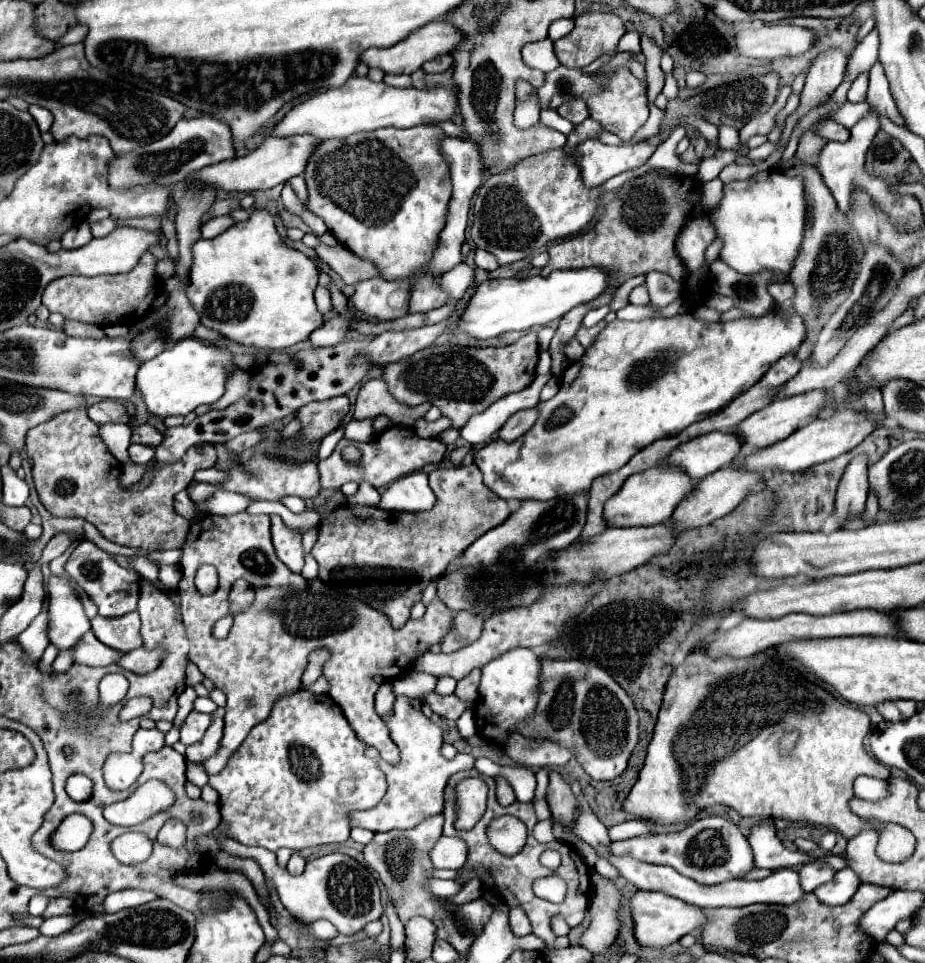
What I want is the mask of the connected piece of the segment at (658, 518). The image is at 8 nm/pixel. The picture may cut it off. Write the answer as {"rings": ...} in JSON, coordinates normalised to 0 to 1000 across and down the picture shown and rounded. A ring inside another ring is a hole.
{"rings":[[[709,484],[705,488],[681,494],[672,509],[664,513],[653,525],[653,538],[657,546],[707,546],[709,542],[720,542],[731,525],[750,509],[752,498],[742,492],[739,486],[731,484]]]}

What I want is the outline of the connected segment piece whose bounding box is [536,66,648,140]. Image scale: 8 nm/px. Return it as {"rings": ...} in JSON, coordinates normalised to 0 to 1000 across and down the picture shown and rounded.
{"rings":[[[603,69],[601,73],[590,77],[588,89],[579,93],[586,112],[603,114],[610,106],[618,100],[629,102],[636,108],[638,123],[651,129],[655,135],[664,135],[670,145],[681,145],[685,135],[690,135],[701,125],[701,102],[698,102],[698,87],[690,83],[679,71],[668,71],[657,77],[631,77],[627,71]]]}

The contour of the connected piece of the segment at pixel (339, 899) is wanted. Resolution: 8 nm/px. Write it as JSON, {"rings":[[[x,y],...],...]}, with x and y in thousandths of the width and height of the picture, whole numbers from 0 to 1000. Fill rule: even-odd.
{"rings":[[[240,868],[236,874],[238,874],[238,881],[251,889],[277,893],[281,897],[285,910],[290,914],[294,914],[298,928],[301,928],[303,937],[307,939],[307,943],[320,953],[326,953],[331,957],[352,953],[363,962],[363,966],[368,970],[383,970],[383,968],[391,966],[398,957],[409,955],[415,949],[415,943],[411,937],[411,922],[409,922],[404,910],[398,906],[396,899],[391,899],[389,895],[385,895],[383,891],[378,891],[374,887],[359,885],[355,889],[335,893],[331,897],[331,903],[324,910],[316,910],[316,908],[311,908],[309,901],[301,899],[298,887],[292,883],[268,881],[246,868]]]}

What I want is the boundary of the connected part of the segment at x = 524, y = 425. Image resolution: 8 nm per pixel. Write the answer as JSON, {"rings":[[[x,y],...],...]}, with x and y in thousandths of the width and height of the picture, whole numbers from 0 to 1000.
{"rings":[[[579,424],[562,426],[562,428],[558,428],[558,430],[554,430],[549,434],[549,438],[538,447],[538,453],[545,459],[556,459],[556,457],[560,457],[564,451],[569,451],[575,444],[579,434],[582,434],[582,426]]]}

